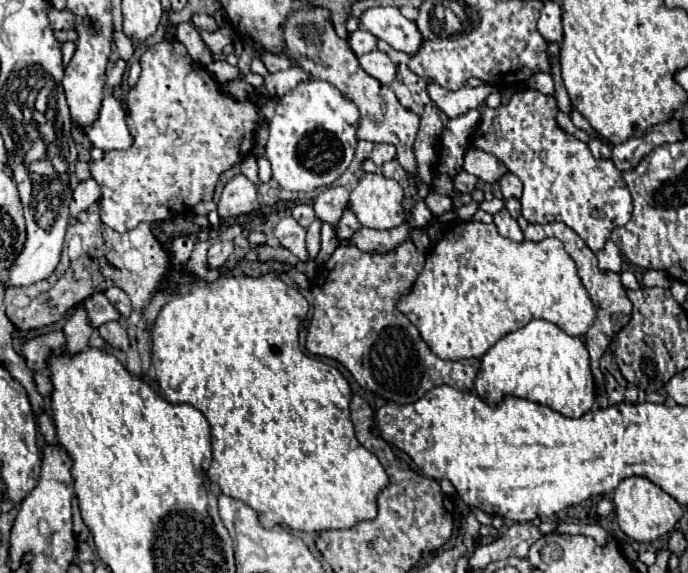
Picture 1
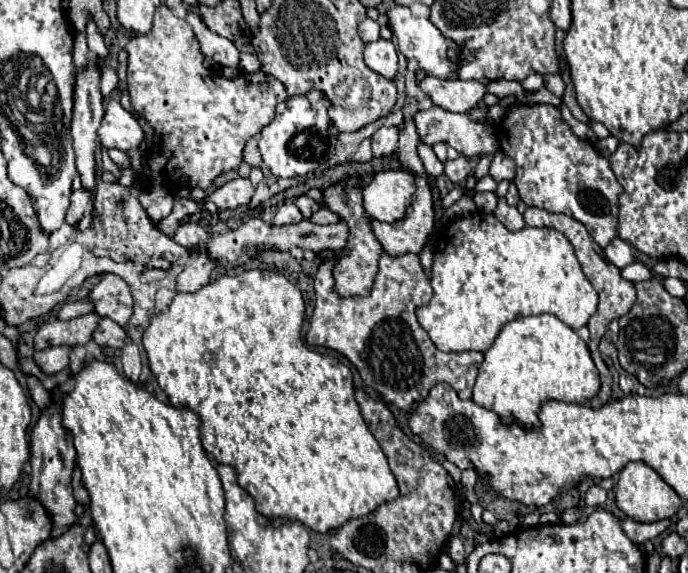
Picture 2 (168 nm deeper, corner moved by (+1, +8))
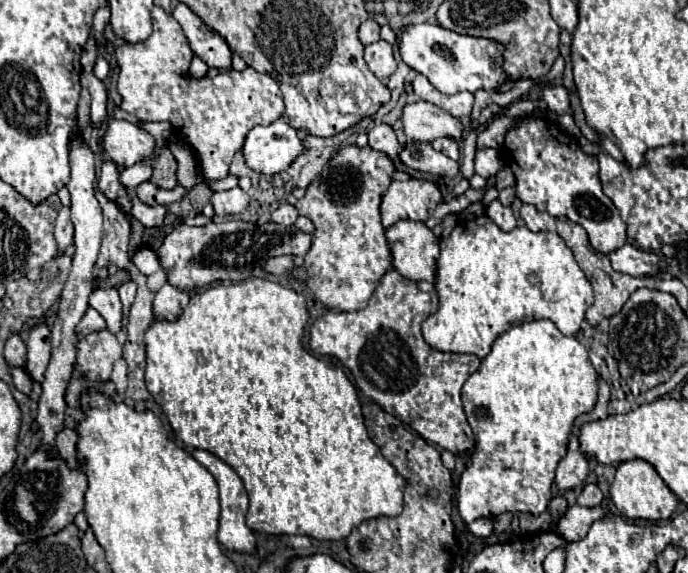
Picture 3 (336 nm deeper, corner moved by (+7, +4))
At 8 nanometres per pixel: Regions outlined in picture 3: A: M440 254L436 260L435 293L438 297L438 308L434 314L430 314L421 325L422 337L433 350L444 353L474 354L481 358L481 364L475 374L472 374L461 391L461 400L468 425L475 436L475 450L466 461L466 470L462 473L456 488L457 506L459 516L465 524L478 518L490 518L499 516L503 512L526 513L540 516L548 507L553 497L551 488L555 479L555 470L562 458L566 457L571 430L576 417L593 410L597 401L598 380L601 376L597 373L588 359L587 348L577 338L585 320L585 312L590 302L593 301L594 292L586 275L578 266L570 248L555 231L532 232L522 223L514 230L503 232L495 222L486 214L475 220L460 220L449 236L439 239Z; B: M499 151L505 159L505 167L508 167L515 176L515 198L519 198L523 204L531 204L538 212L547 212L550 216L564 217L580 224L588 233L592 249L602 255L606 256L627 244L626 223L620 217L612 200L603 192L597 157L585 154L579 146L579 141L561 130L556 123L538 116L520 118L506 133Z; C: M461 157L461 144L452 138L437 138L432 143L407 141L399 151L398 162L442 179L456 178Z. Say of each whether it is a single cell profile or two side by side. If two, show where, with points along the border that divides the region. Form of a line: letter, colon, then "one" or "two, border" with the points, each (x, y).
A: two, border (576, 337), (564, 334), (549, 319), (525, 320), (508, 327), (481, 359)
B: one
C: two, border (431, 143), (436, 150), (458, 161)

